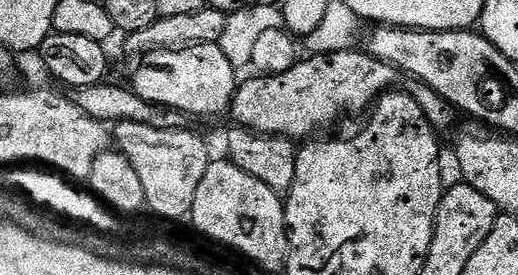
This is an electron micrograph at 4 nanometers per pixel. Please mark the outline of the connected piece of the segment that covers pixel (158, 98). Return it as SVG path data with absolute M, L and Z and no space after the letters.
M218 44L153 49L143 54L141 61L144 62L137 67L130 85L142 99L177 109L189 118L216 117L219 113L229 112L232 97L236 94L238 70L226 59Z

